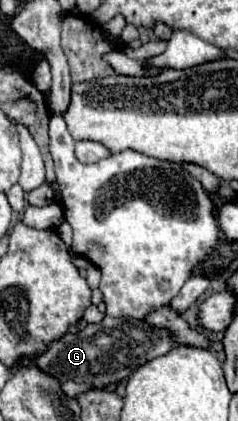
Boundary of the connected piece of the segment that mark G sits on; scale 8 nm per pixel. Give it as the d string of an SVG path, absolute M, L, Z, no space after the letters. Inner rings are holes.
M106 316L100 324L88 324L78 334L66 334L62 340L54 342L36 362L46 374L56 376L62 382L74 380L104 386L114 380L124 380L144 362L166 354L174 346L176 342L166 330L158 330L146 322L136 322L130 318Z

